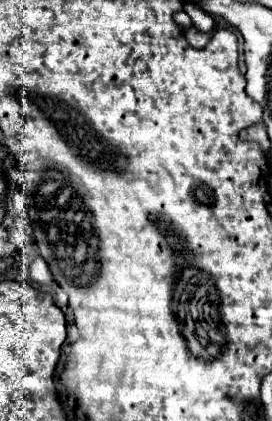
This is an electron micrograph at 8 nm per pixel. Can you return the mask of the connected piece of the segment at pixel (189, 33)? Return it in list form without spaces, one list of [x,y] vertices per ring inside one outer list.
[[[190,27],[190,29],[186,29],[184,31],[184,37],[186,37],[186,41],[192,45],[192,47],[196,47],[196,49],[202,49],[208,41],[210,41],[210,33],[200,33],[196,27]]]

